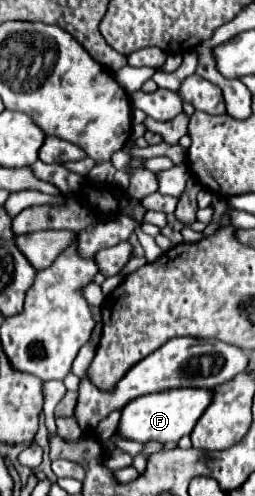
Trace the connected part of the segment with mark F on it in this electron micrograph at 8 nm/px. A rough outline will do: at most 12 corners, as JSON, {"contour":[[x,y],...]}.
{"contour":[[165,390],[129,402],[117,434],[179,442],[211,402],[211,390]]}

